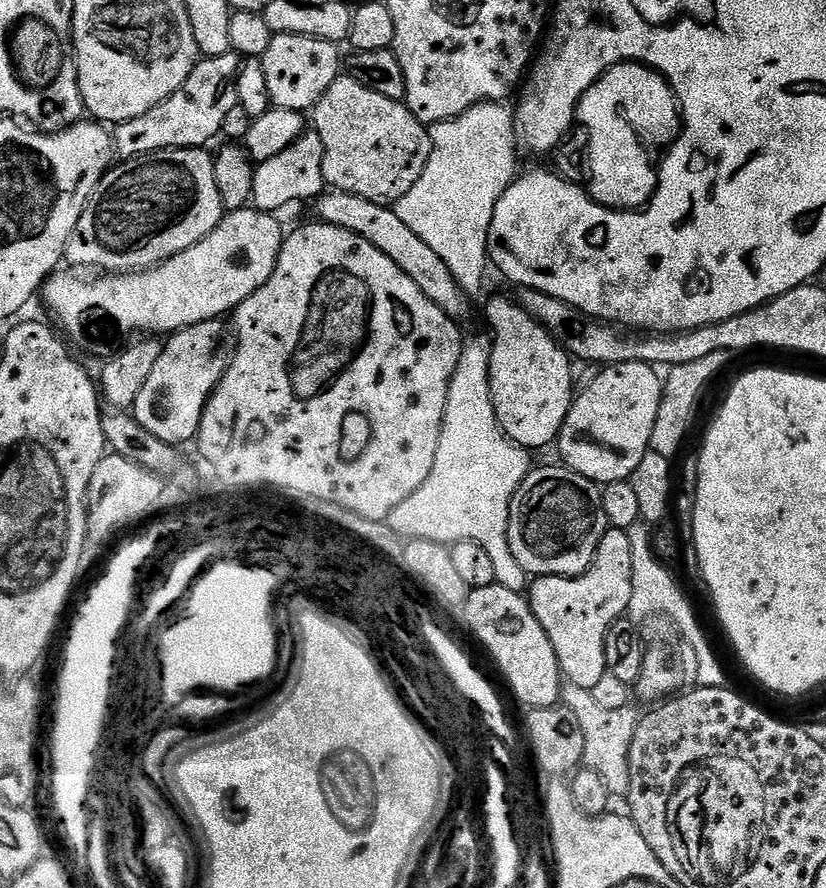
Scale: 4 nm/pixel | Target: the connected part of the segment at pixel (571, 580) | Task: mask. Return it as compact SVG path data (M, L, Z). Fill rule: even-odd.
M609 528L604 533L602 542L598 546L598 550L594 554L594 562L588 569L581 574L581 576L538 576L531 581L530 587L526 592L526 599L532 605L533 614L538 618L538 622L542 624L542 628L553 643L557 660L560 663L560 670L563 673L563 679L567 682L573 683L579 688L591 689L598 683L604 675L608 672L606 666L606 634L610 630L610 626L614 626L616 620L621 619L627 613L630 606L630 598L632 597L632 559L630 558L630 538L627 531L622 528Z

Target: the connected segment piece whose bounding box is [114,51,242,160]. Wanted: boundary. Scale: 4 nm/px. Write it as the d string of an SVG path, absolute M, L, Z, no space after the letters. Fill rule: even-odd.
M235 52L201 59L190 70L190 78L163 100L154 110L146 110L138 118L130 118L114 128L114 148L124 160L137 156L149 156L166 148L204 148L224 131L226 114L238 106L236 79L240 73L241 57Z

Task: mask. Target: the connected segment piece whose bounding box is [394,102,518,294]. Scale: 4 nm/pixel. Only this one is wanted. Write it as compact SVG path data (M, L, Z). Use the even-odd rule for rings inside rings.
M504 102L475 104L458 118L431 125L432 149L422 170L422 178L418 178L418 182L414 182L414 186L410 186L407 194L394 206L398 218L402 218L402 222L406 222L406 226L410 226L410 230L430 246L430 250L435 250L446 266L450 266L450 274L454 274L458 286L462 286L467 294L474 294L484 284L484 271L490 268L488 235L494 206L518 175L516 117L508 106Z

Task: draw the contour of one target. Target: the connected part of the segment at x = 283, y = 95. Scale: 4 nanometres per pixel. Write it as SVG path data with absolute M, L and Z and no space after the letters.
M273 35L270 50L266 50L266 54L262 58L266 70L266 87L270 90L273 105L278 108L303 113L315 109L316 104L322 98L322 94L326 94L329 86L333 84L337 76L341 75L342 56L340 60L340 52L336 48L339 47L333 41L319 40L313 36Z

